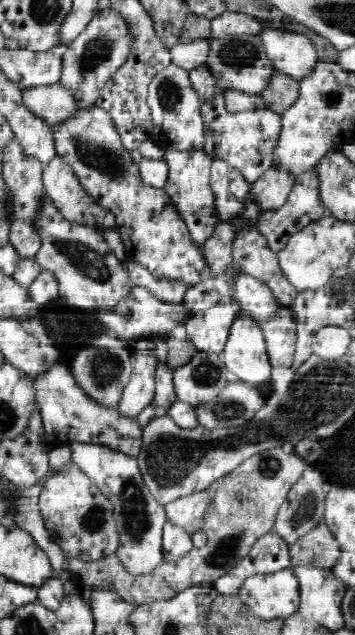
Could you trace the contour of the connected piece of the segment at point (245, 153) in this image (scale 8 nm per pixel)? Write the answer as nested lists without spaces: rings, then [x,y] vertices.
[[[214,83],[212,95],[201,106],[203,121],[203,150],[213,161],[224,162],[232,171],[244,177],[249,184],[260,180],[271,169],[271,147],[278,139],[281,116],[265,108],[252,114],[233,113],[227,109],[227,91]]]

